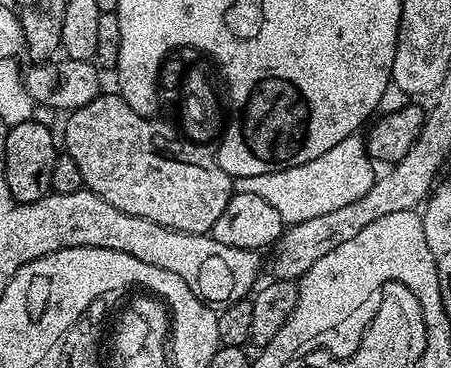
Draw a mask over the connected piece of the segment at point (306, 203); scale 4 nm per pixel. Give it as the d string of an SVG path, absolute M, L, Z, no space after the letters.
M354 133L341 140L341 144L333 144L333 148L317 156L317 160L309 160L296 166L284 166L261 176L237 178L234 179L233 186L238 193L261 196L261 200L273 204L273 208L281 212L284 223L294 224L305 218L316 218L340 210L345 208L345 204L363 198L377 177L374 168L376 169L371 155L367 152L366 141L358 133Z

